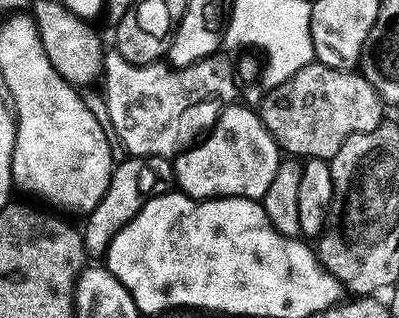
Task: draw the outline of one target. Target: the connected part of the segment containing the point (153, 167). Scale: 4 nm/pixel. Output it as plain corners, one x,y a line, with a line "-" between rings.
132,155
118,160
113,167
110,183
99,203
84,218
83,236
85,252
97,259
109,248
111,239
141,210
145,202
170,192
174,188
173,163
167,157
134,157

